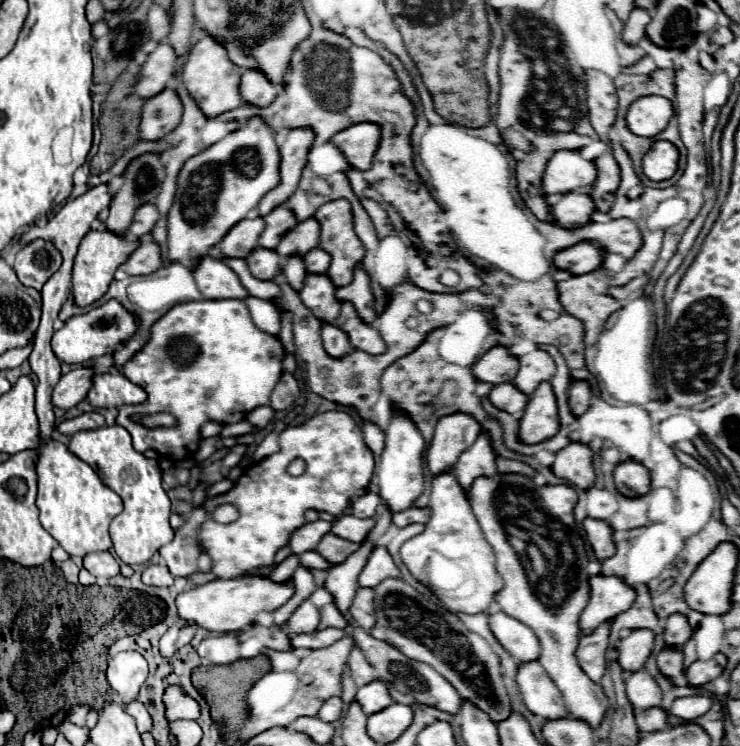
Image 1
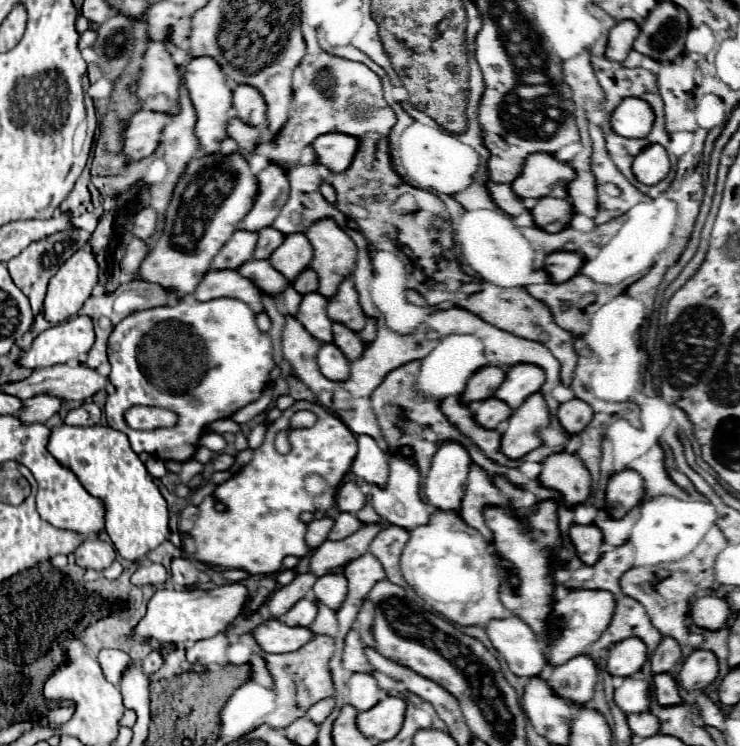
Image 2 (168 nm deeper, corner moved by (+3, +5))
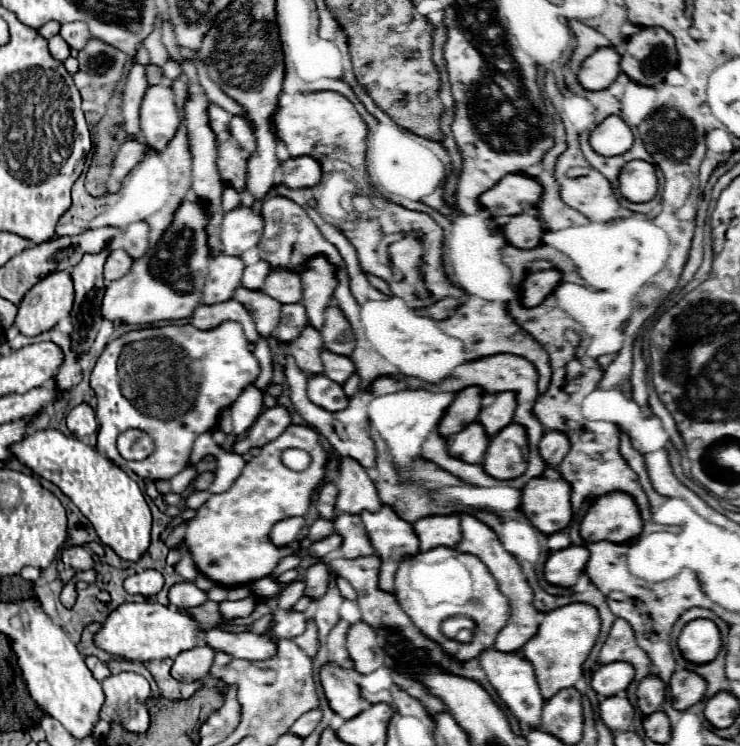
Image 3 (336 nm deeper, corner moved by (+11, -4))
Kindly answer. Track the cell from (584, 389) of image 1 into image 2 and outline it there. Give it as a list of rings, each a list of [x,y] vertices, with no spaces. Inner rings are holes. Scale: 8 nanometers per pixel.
[[[577,398],[561,404],[559,412],[557,412],[557,418],[559,418],[563,430],[567,434],[571,434],[571,436],[581,434],[589,426],[589,422],[593,418],[593,416],[589,416],[589,408],[591,408],[589,404],[581,402]]]

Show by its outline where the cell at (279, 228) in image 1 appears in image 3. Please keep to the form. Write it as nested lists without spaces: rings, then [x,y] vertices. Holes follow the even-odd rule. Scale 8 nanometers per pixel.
[[[263,259],[257,261],[255,265],[245,267],[245,271],[243,271],[243,285],[247,289],[261,289],[265,277],[269,275],[269,269],[271,269],[271,265],[265,263]]]

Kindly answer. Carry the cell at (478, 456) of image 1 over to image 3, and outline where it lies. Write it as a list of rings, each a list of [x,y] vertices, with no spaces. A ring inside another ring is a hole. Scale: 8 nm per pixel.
[[[461,513],[461,531],[463,531],[463,539],[457,543],[457,549],[461,549],[463,553],[477,555],[487,565],[487,569],[491,571],[491,575],[499,583],[501,593],[511,603],[509,621],[499,631],[497,641],[495,641],[495,649],[501,649],[501,651],[519,651],[519,649],[523,649],[525,641],[529,641],[529,637],[533,637],[537,633],[539,621],[541,621],[541,613],[533,607],[533,591],[531,591],[531,587],[529,587],[529,583],[527,583],[517,559],[511,553],[505,551],[503,543],[497,539],[495,531],[489,525],[481,523],[473,513]]]

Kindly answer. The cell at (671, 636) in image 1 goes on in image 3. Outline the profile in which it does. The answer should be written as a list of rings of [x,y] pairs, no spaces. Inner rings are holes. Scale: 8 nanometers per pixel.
[[[649,673],[637,687],[637,697],[639,697],[639,709],[643,715],[649,715],[657,711],[665,699],[665,683],[657,673]]]

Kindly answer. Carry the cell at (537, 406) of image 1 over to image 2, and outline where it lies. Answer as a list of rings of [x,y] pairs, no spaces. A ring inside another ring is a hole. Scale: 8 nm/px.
[[[535,392],[509,416],[509,426],[501,436],[501,452],[509,460],[521,460],[525,454],[543,444],[539,432],[547,426],[549,426],[547,404],[541,392]]]

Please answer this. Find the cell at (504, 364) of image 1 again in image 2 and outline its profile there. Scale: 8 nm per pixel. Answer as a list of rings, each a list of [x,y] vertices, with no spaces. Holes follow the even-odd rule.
[[[485,366],[485,368],[477,370],[469,378],[469,384],[461,396],[461,402],[465,406],[469,406],[473,402],[493,398],[495,390],[501,386],[501,380],[505,380],[505,372],[499,366]]]

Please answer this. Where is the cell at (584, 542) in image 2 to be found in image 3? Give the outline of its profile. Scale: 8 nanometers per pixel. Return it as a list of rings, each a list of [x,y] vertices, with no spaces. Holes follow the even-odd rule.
[[[569,545],[549,555],[545,563],[545,579],[551,585],[573,587],[577,577],[585,571],[589,549],[585,545]]]

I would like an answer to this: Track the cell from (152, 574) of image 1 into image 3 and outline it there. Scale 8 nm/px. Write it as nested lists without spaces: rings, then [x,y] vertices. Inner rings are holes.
[[[147,569],[147,571],[141,571],[141,573],[135,573],[135,575],[129,575],[125,579],[125,591],[135,595],[145,595],[145,597],[153,597],[161,591],[163,587],[163,575],[155,569]]]

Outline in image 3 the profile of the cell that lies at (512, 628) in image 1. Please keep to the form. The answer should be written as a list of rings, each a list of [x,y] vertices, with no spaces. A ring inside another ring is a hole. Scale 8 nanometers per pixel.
[[[489,647],[489,649],[483,649],[479,653],[479,661],[487,673],[489,683],[495,687],[501,701],[513,711],[513,715],[519,721],[523,721],[525,725],[537,727],[541,721],[541,709],[543,709],[545,699],[539,693],[539,685],[537,685],[535,673],[533,673],[533,665],[521,655],[521,651],[507,651],[505,653],[505,651],[499,651],[495,647]]]

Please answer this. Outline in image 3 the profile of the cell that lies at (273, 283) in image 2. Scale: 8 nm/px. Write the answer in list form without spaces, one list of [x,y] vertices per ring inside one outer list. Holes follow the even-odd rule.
[[[239,287],[233,297],[249,309],[249,313],[257,325],[257,331],[261,335],[269,337],[273,333],[273,329],[279,325],[281,303],[277,299],[269,297],[265,291],[261,291],[261,289],[253,291],[247,287]]]

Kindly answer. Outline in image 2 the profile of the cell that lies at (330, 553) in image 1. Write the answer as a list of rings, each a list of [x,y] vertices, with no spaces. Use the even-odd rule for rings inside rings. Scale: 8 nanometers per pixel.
[[[385,524],[361,526],[353,536],[347,536],[345,540],[337,540],[337,542],[325,540],[311,554],[311,560],[309,560],[311,574],[321,578],[325,574],[331,574],[331,572],[343,568],[345,564],[349,564],[357,556],[363,556],[367,552],[371,540],[375,538],[375,534],[383,528],[385,528]]]

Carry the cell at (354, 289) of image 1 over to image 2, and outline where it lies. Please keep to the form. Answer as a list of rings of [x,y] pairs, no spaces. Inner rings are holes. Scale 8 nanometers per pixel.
[[[351,278],[343,280],[337,294],[329,300],[327,306],[327,316],[333,322],[345,324],[353,332],[361,332],[365,326],[365,314],[359,306],[359,296],[355,292],[355,286]]]

